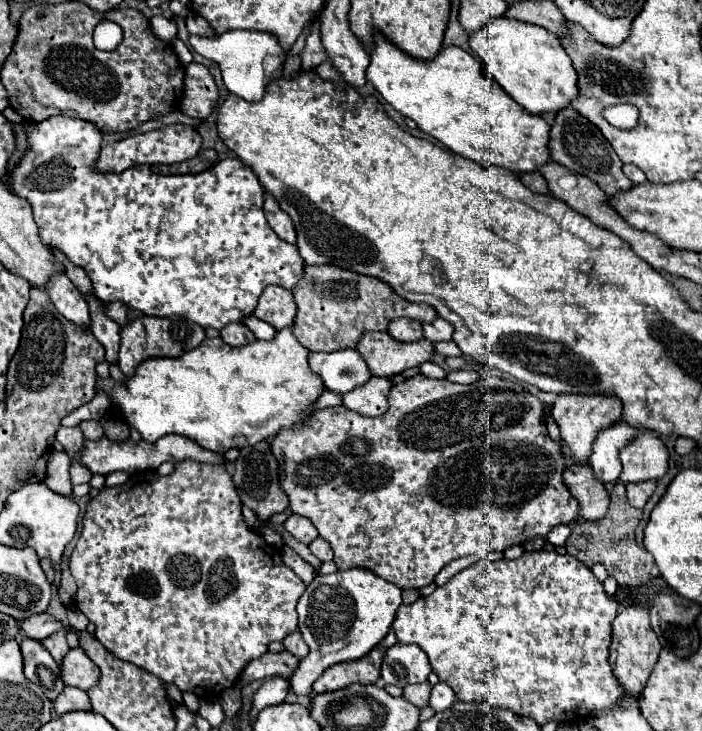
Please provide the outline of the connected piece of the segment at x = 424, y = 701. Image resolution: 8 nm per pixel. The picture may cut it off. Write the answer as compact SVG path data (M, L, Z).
M421 682L421 684L413 684L413 686L407 686L403 690L405 698L411 702L411 704L417 704L417 708L425 708L429 704L429 694L431 694L431 684L429 682Z

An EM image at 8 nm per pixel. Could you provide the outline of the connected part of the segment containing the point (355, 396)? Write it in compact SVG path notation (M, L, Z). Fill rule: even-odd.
M375 376L373 380L369 380L369 384L363 384L361 388L355 388L353 392L343 394L343 406L367 418L381 416L389 408L387 396L391 386L393 382L389 378Z

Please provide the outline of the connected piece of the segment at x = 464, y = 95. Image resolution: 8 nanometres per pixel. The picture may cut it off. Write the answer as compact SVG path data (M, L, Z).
M377 36L375 50L371 52L371 64L367 68L367 80L379 90L379 94L403 116L417 122L419 130L439 140L445 148L451 152L479 162L483 166L501 166L515 174L521 172L535 172L543 164L551 160L547 144L549 144L549 130L551 126L531 112L527 112L523 106L519 106L501 86L489 76L489 72L483 72L483 64L467 54L465 50L457 46L449 46L441 50L433 60L413 60L411 56L405 56L399 48L393 48L387 40L381 40Z

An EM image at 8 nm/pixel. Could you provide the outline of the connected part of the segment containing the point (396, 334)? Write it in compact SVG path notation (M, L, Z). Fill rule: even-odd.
M397 318L389 324L389 332L393 338L401 340L401 342L413 342L419 340L423 336L423 328L421 322L411 320L411 318Z

